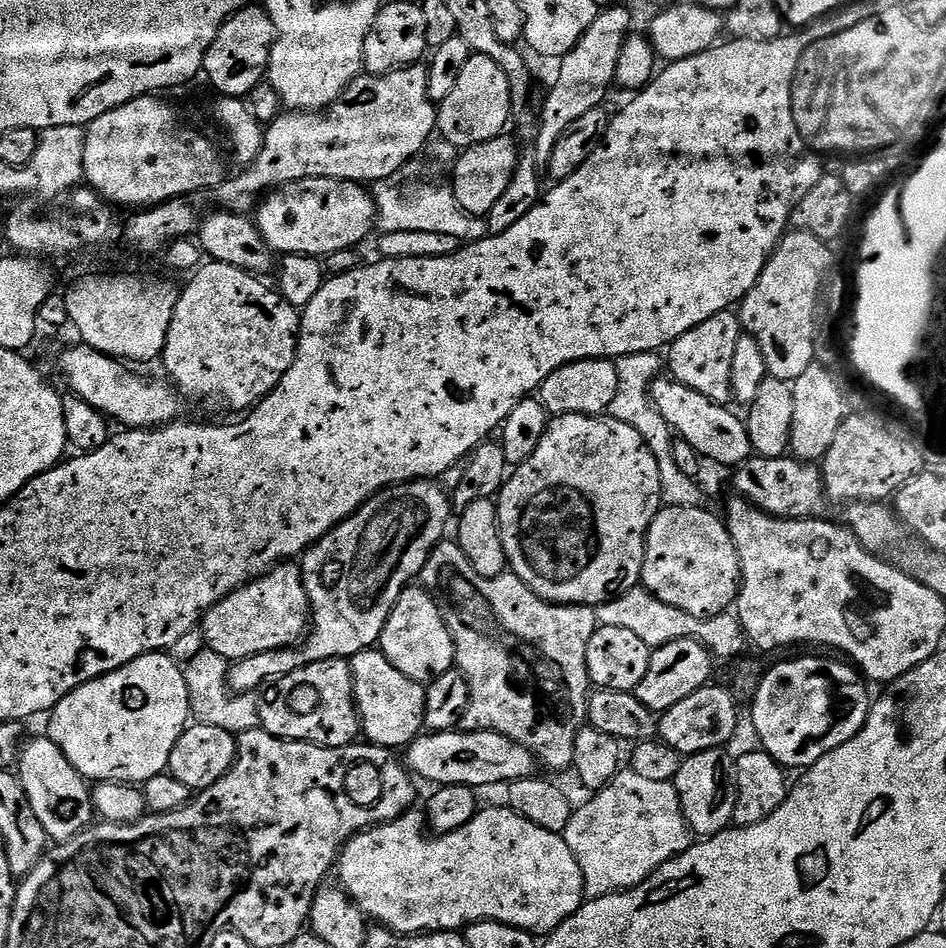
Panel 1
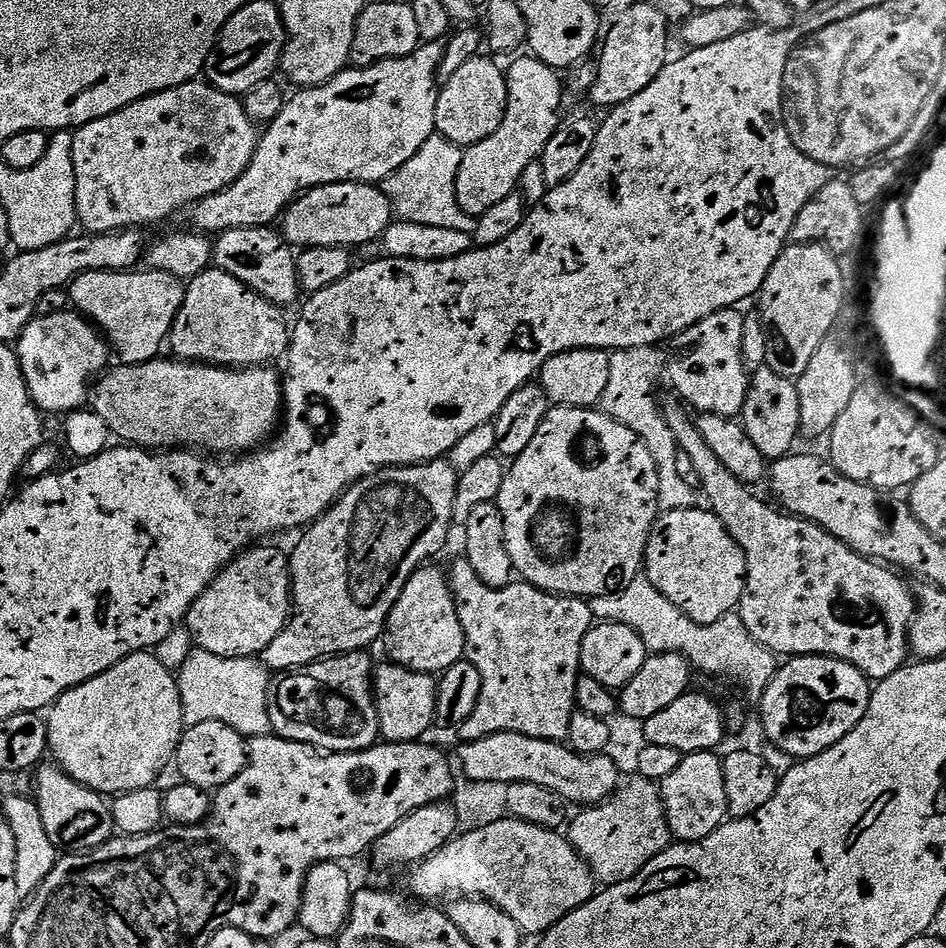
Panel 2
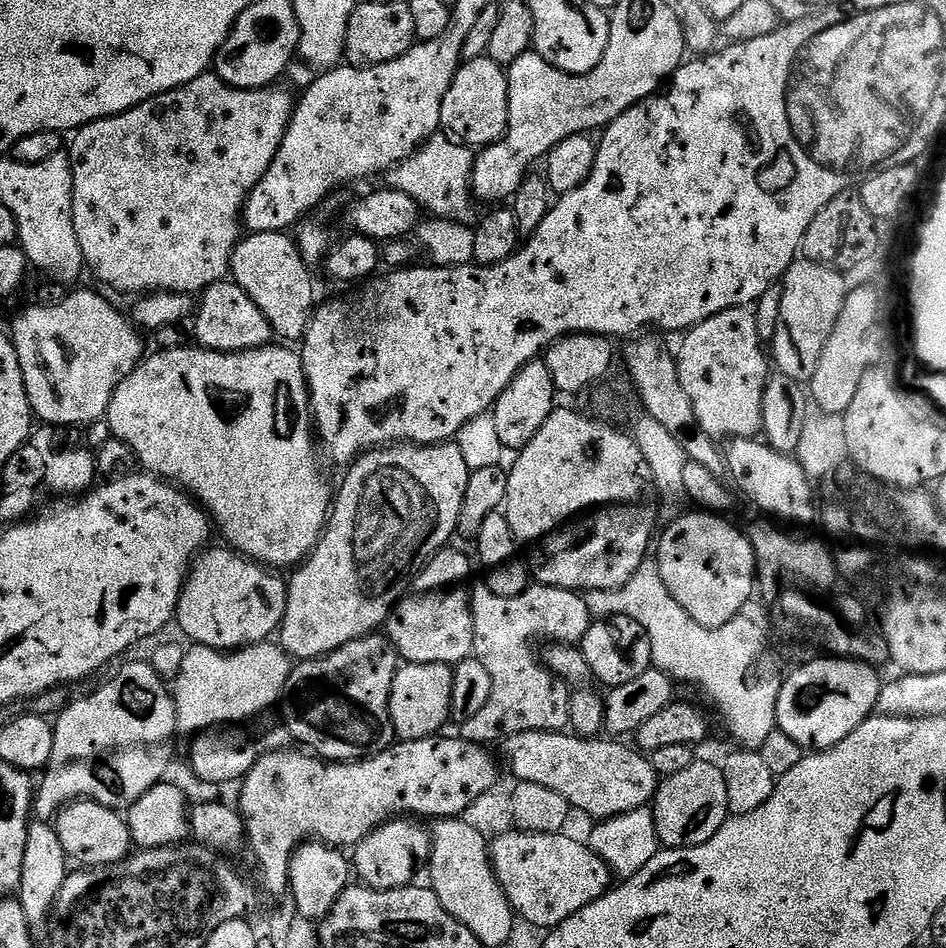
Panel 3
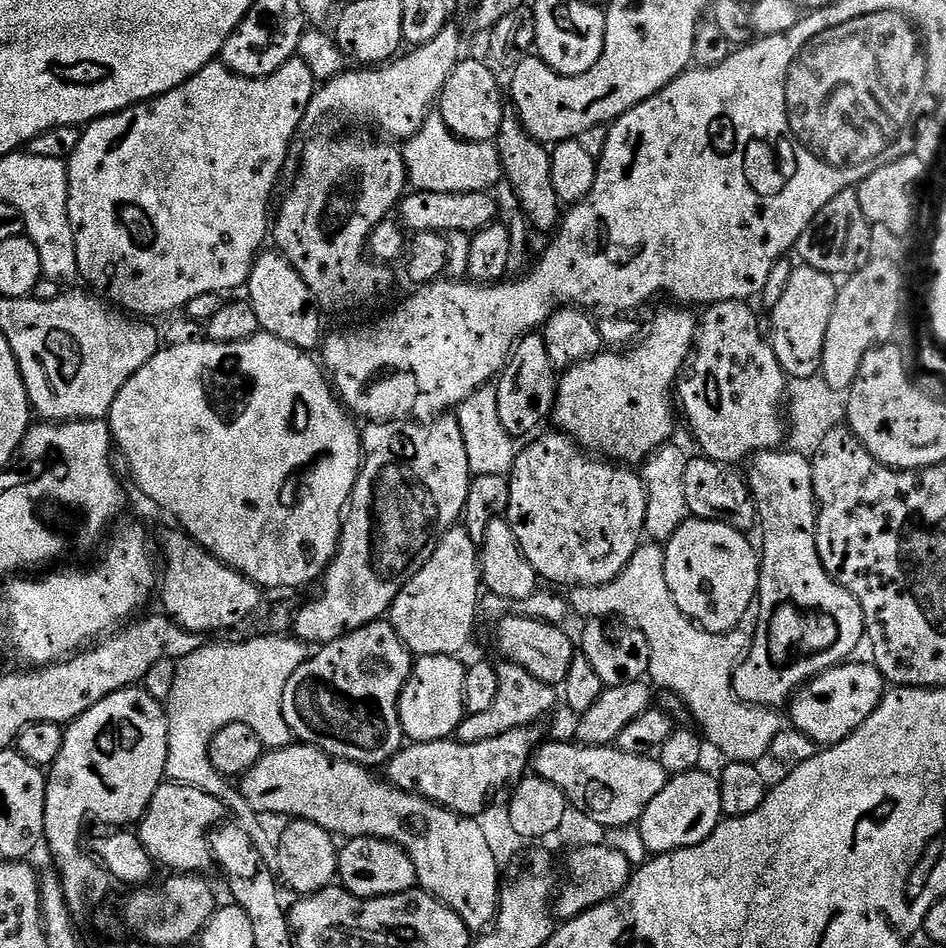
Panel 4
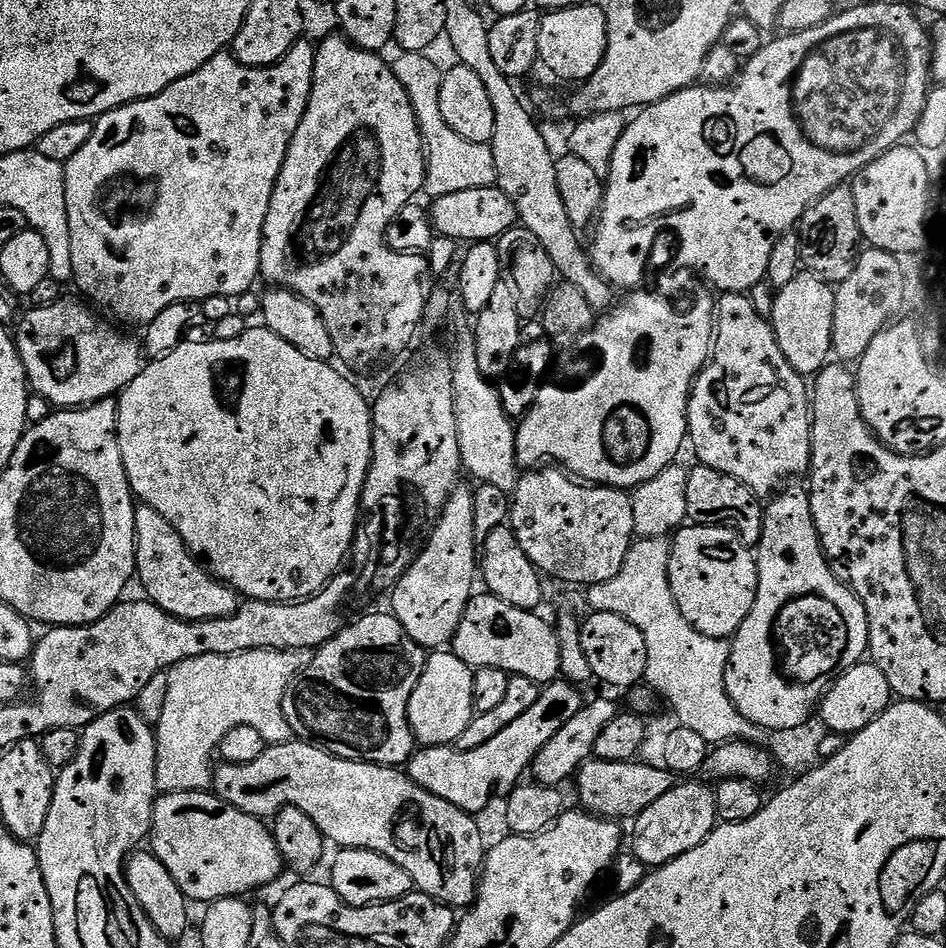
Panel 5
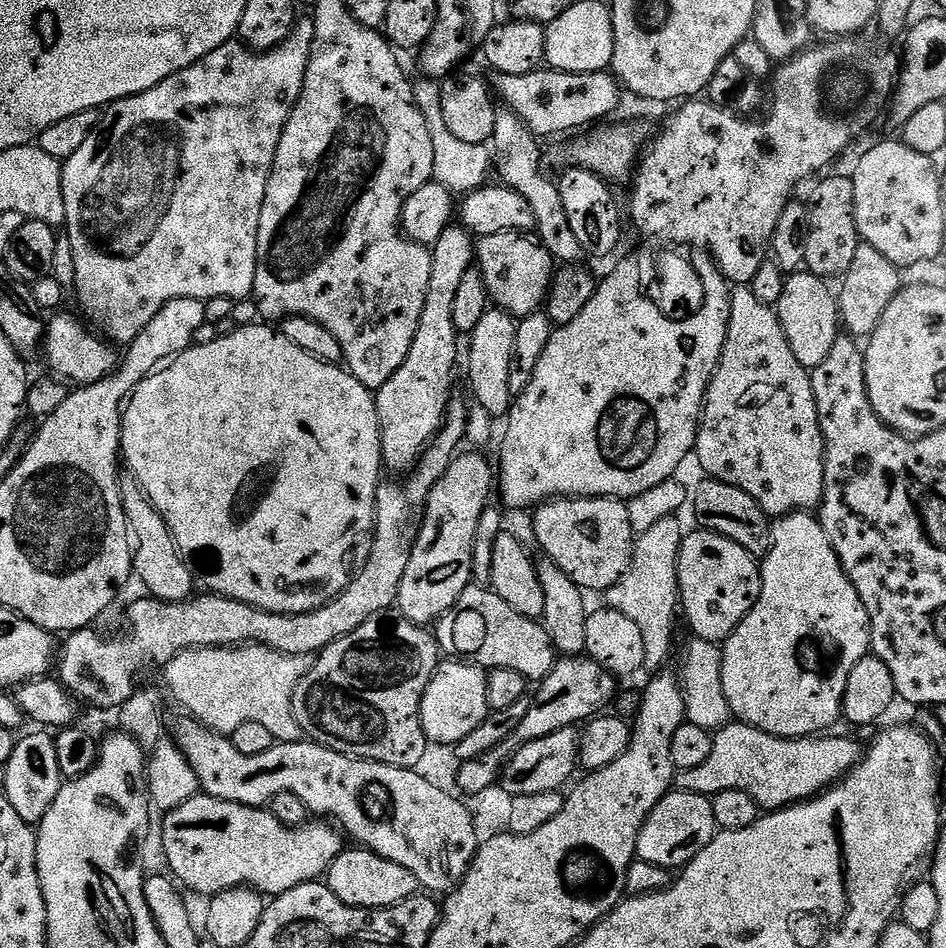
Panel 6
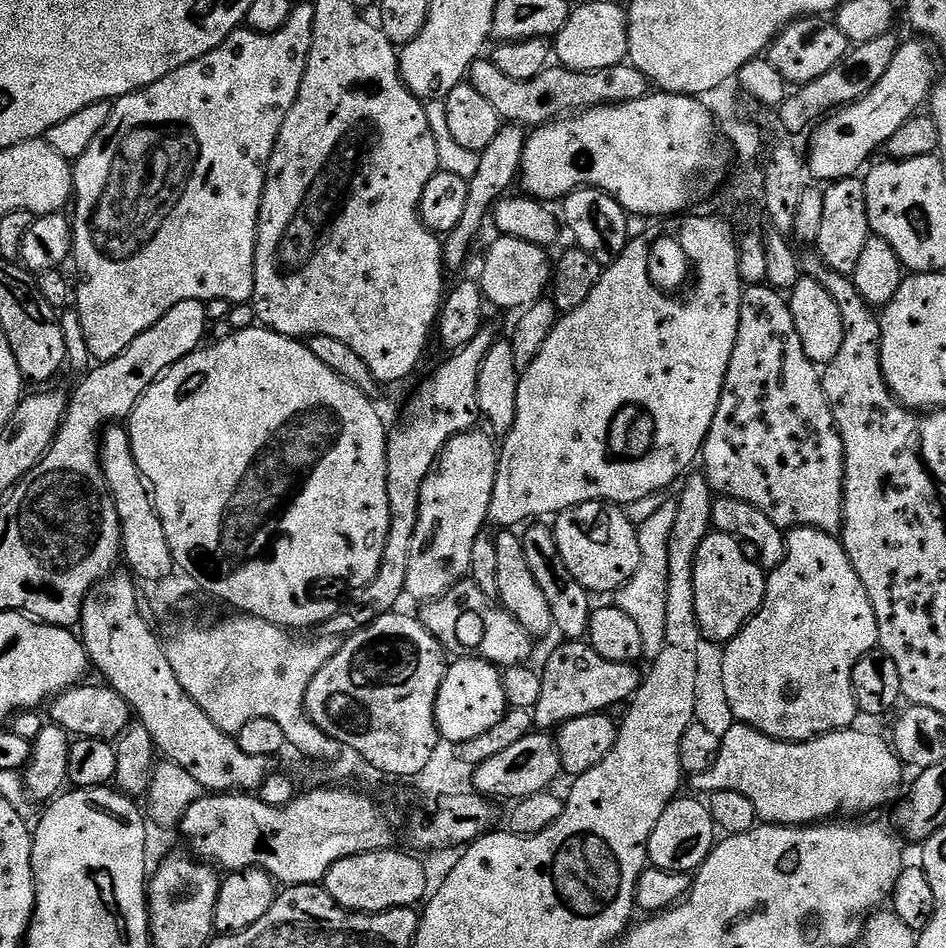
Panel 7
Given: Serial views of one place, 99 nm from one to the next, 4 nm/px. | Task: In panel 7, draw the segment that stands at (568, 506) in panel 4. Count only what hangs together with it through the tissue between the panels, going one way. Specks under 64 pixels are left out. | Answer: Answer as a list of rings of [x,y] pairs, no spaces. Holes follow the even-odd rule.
[[[591,500],[559,513],[554,520],[558,554],[566,562],[566,570],[589,594],[615,594],[626,581],[634,578],[640,565],[637,527],[626,518],[624,508],[603,500]]]

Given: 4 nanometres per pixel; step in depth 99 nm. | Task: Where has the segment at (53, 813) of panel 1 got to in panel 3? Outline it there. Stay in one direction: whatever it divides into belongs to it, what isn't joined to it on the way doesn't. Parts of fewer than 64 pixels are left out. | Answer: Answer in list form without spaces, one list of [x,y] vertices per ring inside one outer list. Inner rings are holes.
[[[73,800],[54,821],[62,850],[69,861],[85,868],[101,868],[122,862],[133,851],[132,835],[127,819],[117,809],[107,808],[93,800]]]

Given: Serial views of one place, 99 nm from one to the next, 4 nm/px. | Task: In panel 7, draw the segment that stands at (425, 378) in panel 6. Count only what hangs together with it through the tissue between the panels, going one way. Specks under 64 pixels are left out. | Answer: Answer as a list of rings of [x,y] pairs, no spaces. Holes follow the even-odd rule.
[[[509,123],[501,125],[494,142],[490,142],[486,150],[480,153],[478,174],[474,174],[474,178],[468,181],[468,197],[466,210],[462,213],[462,222],[458,222],[458,226],[454,226],[454,230],[447,233],[443,241],[445,269],[460,268],[467,262],[468,255],[471,254],[472,247],[475,246],[476,239],[484,228],[484,220],[486,224],[492,209],[496,207],[497,200],[504,199],[513,191],[512,183],[515,185],[520,175],[527,137],[528,134],[523,125]]]

